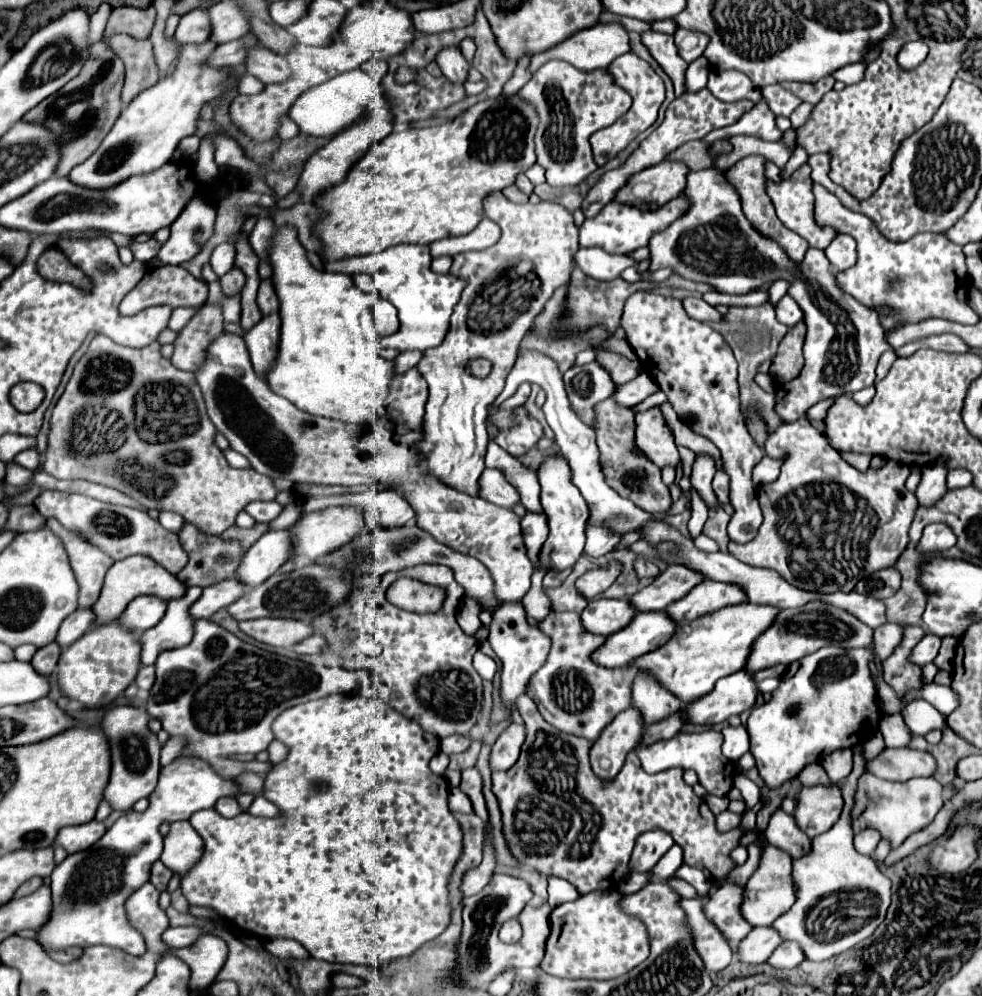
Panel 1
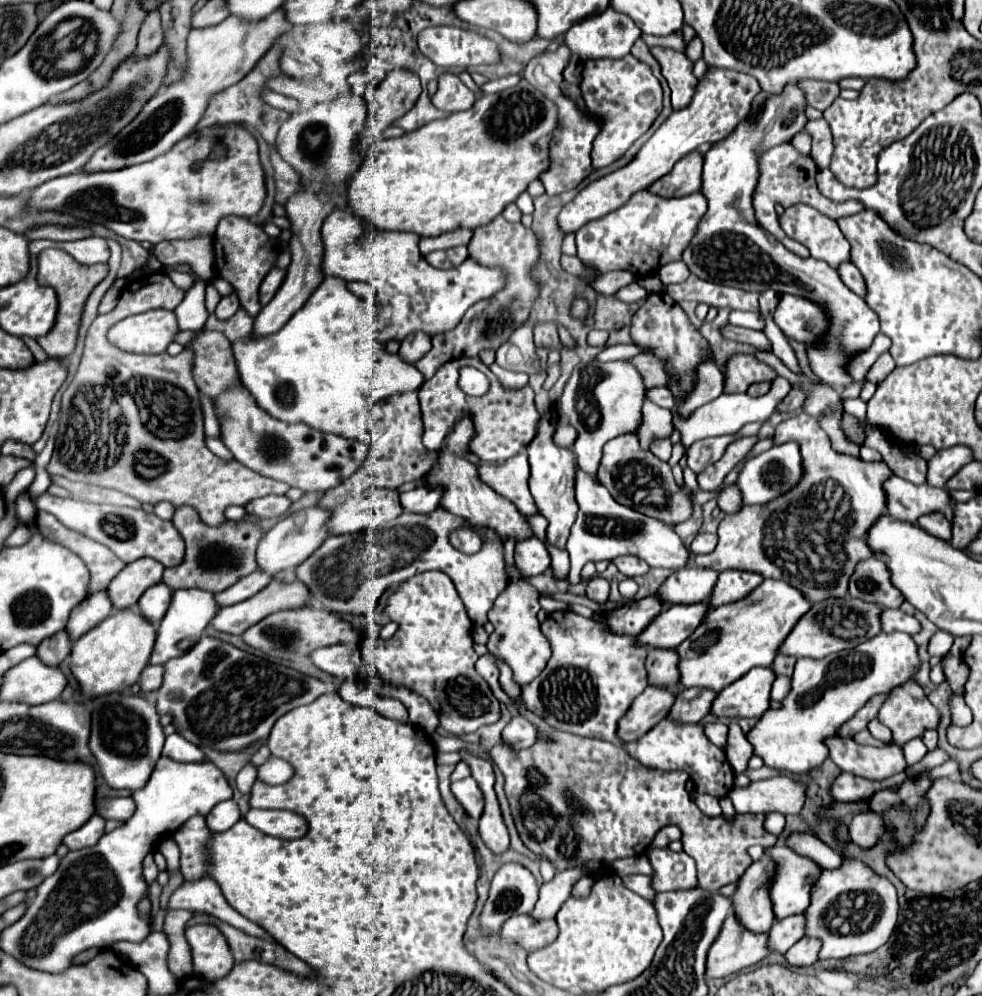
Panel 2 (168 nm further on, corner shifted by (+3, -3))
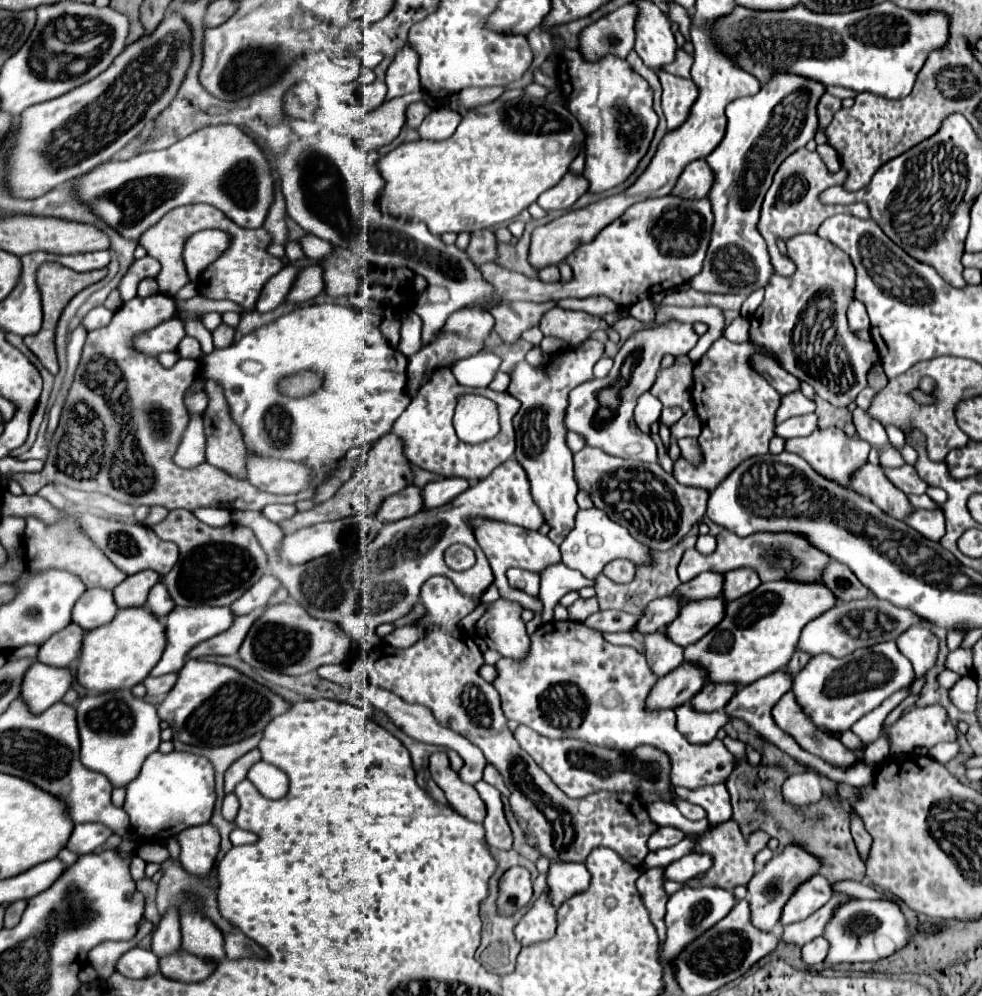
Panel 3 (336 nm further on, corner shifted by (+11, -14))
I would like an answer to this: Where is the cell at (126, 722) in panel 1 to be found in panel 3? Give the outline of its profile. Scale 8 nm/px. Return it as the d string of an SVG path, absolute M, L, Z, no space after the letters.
M122 690L122 692L84 696L80 698L76 710L78 710L78 730L82 740L82 750L80 750L82 764L94 772L102 772L114 788L126 788L132 780L138 778L144 760L160 746L160 718L156 714L156 706L146 702L144 698L132 696L130 690Z

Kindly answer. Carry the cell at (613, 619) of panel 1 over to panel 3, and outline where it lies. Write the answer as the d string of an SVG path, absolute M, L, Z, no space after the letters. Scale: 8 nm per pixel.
M664 596L664 598L650 602L644 608L644 614L634 624L634 632L642 636L660 632L668 622L672 622L678 616L678 604L680 600L674 600L674 596Z

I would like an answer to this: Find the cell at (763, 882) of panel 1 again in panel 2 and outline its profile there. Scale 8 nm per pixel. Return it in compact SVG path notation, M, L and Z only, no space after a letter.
M774 845L766 849L766 855L776 863L776 877L770 887L776 919L804 913L810 905L810 889L814 887L814 881L818 881L822 869L812 859L798 855L788 847Z

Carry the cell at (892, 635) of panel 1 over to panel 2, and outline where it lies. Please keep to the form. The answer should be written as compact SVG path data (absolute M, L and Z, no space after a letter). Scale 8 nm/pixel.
M880 633L854 649L832 653L822 659L802 657L796 661L792 691L782 701L784 707L768 711L748 731L746 739L752 743L754 755L760 755L768 767L802 775L822 765L828 757L828 747L822 743L826 737L836 735L836 729L854 717L870 697L888 693L914 677L920 665L918 647L906 633Z

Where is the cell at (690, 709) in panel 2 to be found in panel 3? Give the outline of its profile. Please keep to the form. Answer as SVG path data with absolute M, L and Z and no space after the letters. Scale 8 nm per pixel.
M706 684L702 692L690 700L690 704L694 704L696 712L718 712L726 706L734 692L736 688L726 688L726 684Z

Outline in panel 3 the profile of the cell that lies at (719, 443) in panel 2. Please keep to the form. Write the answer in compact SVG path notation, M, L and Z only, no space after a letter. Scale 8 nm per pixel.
M680 438L678 446L682 450L682 458L688 460L690 464L698 464L700 460L704 460L704 454L702 454L696 438Z

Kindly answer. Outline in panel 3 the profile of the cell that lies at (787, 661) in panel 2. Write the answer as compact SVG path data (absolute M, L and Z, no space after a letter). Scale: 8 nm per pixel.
M794 652L794 654L792 654L792 658L790 658L790 662L786 664L786 668L784 668L784 670L786 670L786 672L790 672L790 674L794 676L794 674L798 674L798 672L802 670L802 666L806 666L806 662L808 662L808 660L810 660L810 656L806 656L806 654L802 654L802 652Z

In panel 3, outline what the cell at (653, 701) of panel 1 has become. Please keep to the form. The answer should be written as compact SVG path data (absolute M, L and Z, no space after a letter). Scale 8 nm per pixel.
M654 632L644 638L646 660L650 670L660 678L682 664L682 648L672 644L664 632Z

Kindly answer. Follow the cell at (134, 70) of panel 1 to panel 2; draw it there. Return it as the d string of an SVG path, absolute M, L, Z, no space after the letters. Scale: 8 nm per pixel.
M154 9L154 11L148 11L148 17L146 17L146 21L142 23L140 37L138 37L138 47L136 47L134 55L136 55L136 57L150 55L150 53L154 53L162 43L164 43L164 33L162 33L162 23L160 23L160 13Z

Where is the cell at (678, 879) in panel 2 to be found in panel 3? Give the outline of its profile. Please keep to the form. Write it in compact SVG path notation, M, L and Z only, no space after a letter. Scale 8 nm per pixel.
M690 854L690 856L684 856L676 862L672 862L670 866L666 866L664 878L684 884L692 876L704 872L706 868L710 868L710 856L708 854Z

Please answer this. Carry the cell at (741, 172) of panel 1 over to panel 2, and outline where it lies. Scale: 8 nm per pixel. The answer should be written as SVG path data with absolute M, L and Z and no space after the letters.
M780 145L780 147L774 147L770 151L766 151L760 159L760 181L758 181L758 187L754 191L754 211L756 211L756 219L762 227L766 227L788 251L792 251L794 255L800 255L800 257L808 257L808 249L802 245L802 243L796 243L794 239L790 239L782 231L780 223L776 221L776 203L782 205L782 207L792 207L792 205L800 205L800 203L806 203L806 205L812 205L816 207L818 211L822 211L824 215L828 217L842 217L842 215L854 215L858 211L864 209L864 205L858 201L858 199L850 199L850 201L844 201L844 203L836 203L832 199L826 199L822 197L822 193L818 191L816 187L816 163L812 161L812 157L808 155L802 155L800 151L794 149L794 145Z

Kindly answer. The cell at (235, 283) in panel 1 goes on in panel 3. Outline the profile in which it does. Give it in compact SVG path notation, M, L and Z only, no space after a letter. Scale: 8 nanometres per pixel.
M220 324L220 326L212 332L212 336L214 336L214 346L216 346L216 348L226 348L226 346L232 344L234 328L228 326L228 324Z

